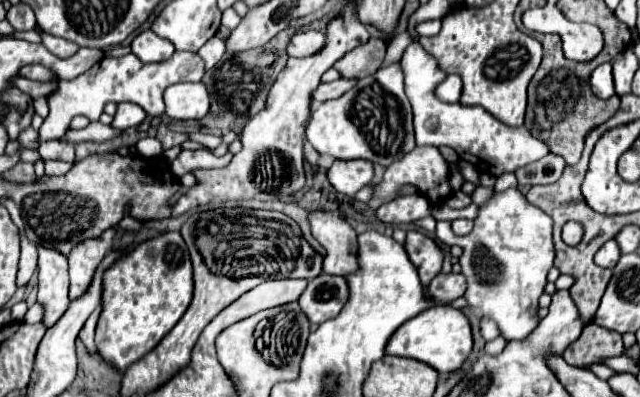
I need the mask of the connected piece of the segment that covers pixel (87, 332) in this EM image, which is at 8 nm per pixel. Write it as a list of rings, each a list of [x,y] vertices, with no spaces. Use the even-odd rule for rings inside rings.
[[[97,307],[91,315],[89,315],[89,319],[87,319],[87,323],[83,325],[83,329],[81,329],[81,333],[79,333],[79,339],[83,341],[83,345],[87,347],[87,351],[89,351],[89,355],[97,355],[99,359],[101,359],[101,355],[99,355],[99,351],[97,351],[97,345],[95,345],[95,325],[97,325],[97,319],[99,319],[99,313],[101,313],[101,309]]]

